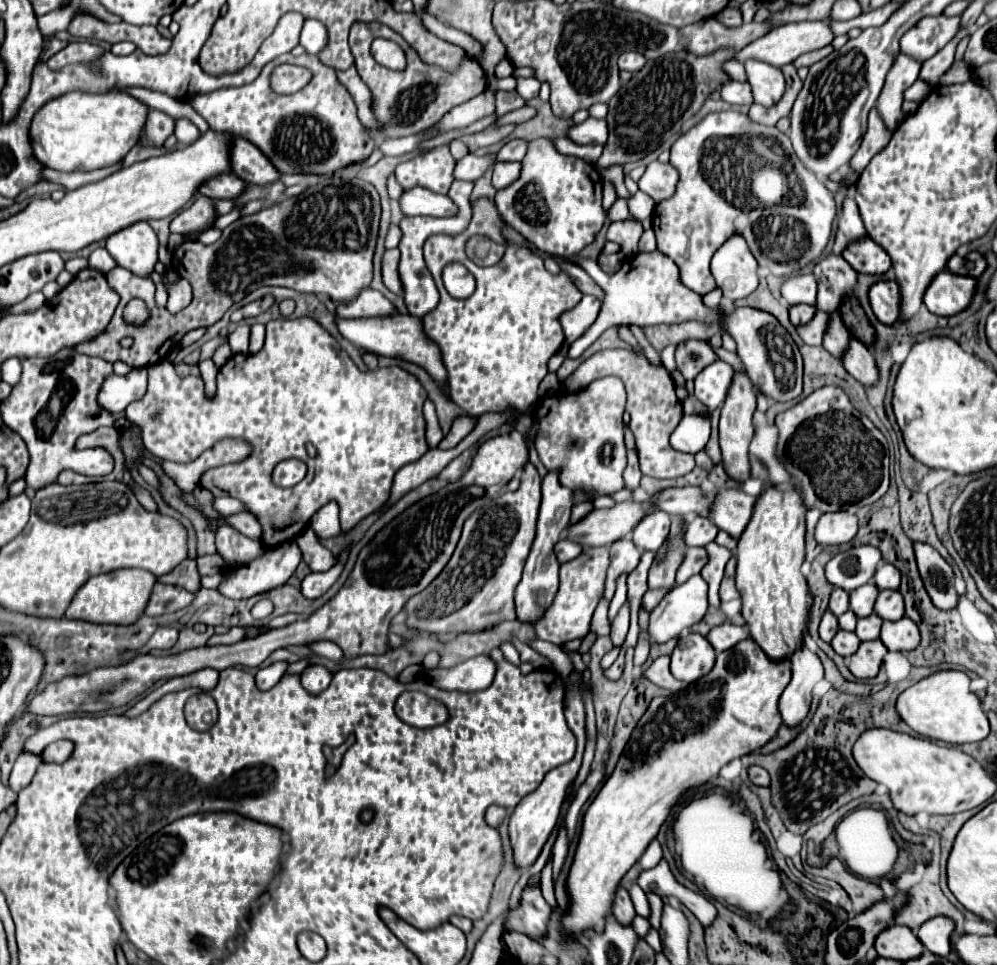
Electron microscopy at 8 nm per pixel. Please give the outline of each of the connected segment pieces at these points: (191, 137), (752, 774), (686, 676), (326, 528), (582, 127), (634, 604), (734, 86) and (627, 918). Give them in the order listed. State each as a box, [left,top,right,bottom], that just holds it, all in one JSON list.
[[175,120,201,146],[747,766,769,786],[671,632,715,682],[309,502,341,538],[569,118,607,144],[625,552,655,648],[721,82,755,106],[613,886,635,924]]

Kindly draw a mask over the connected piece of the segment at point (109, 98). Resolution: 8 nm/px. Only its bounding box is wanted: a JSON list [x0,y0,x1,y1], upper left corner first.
[31,92,151,172]

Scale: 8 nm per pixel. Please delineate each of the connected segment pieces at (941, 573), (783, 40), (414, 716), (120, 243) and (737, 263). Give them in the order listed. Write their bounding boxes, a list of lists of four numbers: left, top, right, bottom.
[[915,542,959,610],[735,22,835,68],[397,691,449,728],[107,222,159,278],[711,234,759,300]]

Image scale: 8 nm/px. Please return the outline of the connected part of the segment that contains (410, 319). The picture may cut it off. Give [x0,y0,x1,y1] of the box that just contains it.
[337,314,447,386]

